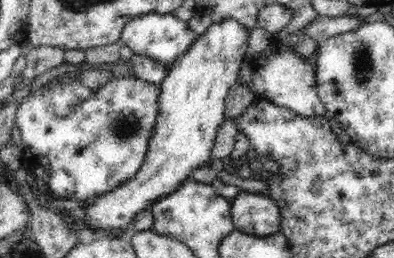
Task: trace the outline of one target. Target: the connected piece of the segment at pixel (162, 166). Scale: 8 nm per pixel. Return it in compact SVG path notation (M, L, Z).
M227 18L220 22L213 22L207 31L196 37L192 47L168 69L164 80L159 84L160 98L158 101L158 115L151 142L145 157L145 162L133 178L127 179L121 186L99 194L89 206L83 209L83 215L79 218L84 227L88 227L93 233L103 235L117 235L121 231L131 229L133 219L141 210L153 207L157 201L164 200L181 187L192 177L193 171L211 163L211 149L217 137L217 130L221 122L225 120L225 100L233 85L238 83L239 71L246 59L247 41L249 30L235 20Z

